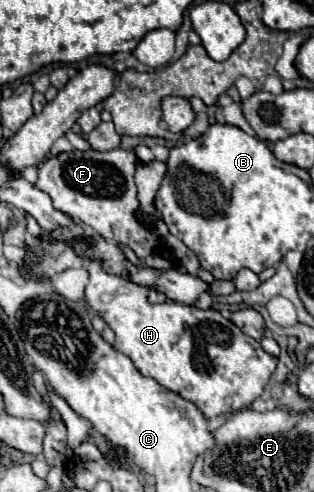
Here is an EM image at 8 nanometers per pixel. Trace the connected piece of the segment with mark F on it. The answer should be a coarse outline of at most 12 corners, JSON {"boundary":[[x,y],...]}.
{"boundary":[[135,151],[59,153],[35,187],[141,261],[159,247],[197,255],[137,215]]}

